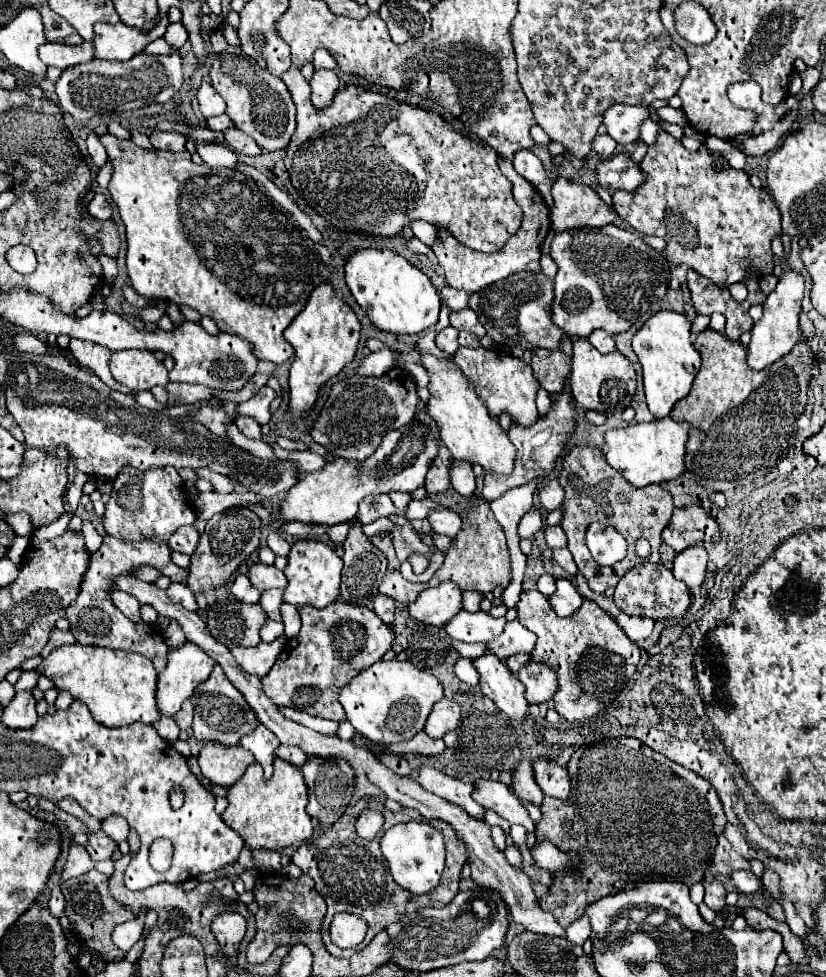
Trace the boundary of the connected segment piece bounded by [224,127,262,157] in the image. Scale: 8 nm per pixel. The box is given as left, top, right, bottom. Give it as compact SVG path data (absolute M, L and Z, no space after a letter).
M236 127L226 129L224 135L226 135L228 147L230 147L232 151L236 151L238 155L250 155L250 157L254 157L254 155L260 155L260 153L262 153L262 149L256 145L256 141L254 141L252 137L244 135L242 131L238 131Z

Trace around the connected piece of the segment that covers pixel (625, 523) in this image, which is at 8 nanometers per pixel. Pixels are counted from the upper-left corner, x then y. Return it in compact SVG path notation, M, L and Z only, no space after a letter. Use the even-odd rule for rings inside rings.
M576 445L572 447L570 453L562 457L562 471L558 475L558 481L566 493L564 503L560 507L562 511L562 521L560 527L564 529L568 537L568 549L578 565L578 571L586 577L590 589L594 593L604 593L608 587L616 587L616 583L622 579L622 575L632 569L632 565L642 563L642 559L636 555L636 539L644 537L652 545L652 553L648 561L656 563L658 559L658 549L662 545L662 531L668 525L668 519L672 515L672 497L662 485L648 485L648 487L634 487L630 485L616 469L612 469L604 457L604 453L596 447L588 445ZM600 521L604 525L612 525L622 537L628 541L628 555L624 557L624 563L618 563L614 567L604 567L598 565L586 543L584 543L584 533L590 523Z

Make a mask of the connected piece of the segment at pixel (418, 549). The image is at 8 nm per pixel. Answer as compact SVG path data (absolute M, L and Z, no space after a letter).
M410 523L394 527L390 535L392 535L392 545L400 561L404 561L410 553L422 553L426 559L432 557L432 549L422 541L420 533Z

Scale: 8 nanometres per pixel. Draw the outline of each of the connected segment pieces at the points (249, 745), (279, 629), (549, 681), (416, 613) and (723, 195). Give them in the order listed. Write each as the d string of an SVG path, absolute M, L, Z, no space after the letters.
M258 723L252 733L242 737L240 745L256 757L256 761L264 767L264 777L268 779L272 775L272 761L276 757L276 749L280 745L280 741L276 741L276 737L272 737L272 731Z
M268 621L262 631L264 631L264 643L272 643L274 639L278 639L284 633L284 625L282 625L282 621Z
M534 661L518 671L518 679L526 687L524 695L528 703L546 703L556 691L556 673L552 673L552 669L548 669L546 665Z
M452 581L424 589L418 599L408 605L408 611L422 623L444 627L462 611L462 589Z
M662 131L658 135L658 143L648 149L640 165L644 173L644 185L640 185L636 191L614 191L612 203L618 217L640 235L654 235L668 241L666 257L672 261L672 265L684 263L698 271L702 277L708 277L712 283L728 287L744 279L746 265L754 267L758 275L772 273L774 263L770 241L776 233L780 233L780 211L766 189L754 189L750 185L750 179L744 171L728 167L726 171L716 173L712 163L718 159L720 155L710 155L706 147L690 153L670 133Z

